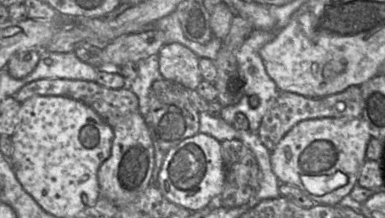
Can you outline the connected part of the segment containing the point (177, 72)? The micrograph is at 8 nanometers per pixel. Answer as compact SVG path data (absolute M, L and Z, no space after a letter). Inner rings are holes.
M179 43L164 45L158 53L159 71L163 79L195 90L203 78L199 68L200 58Z

